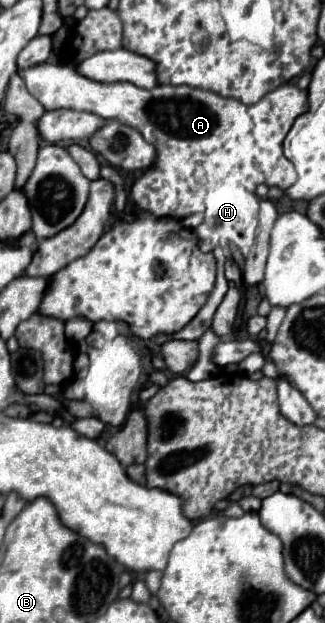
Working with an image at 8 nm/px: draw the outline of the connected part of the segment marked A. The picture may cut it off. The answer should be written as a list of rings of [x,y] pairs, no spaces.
[[[43,62],[19,70],[19,76],[45,110],[73,108],[93,112],[101,118],[133,126],[141,130],[147,142],[153,142],[157,148],[155,164],[133,182],[131,198],[141,210],[155,216],[181,220],[193,212],[201,212],[203,192],[199,188],[199,178],[215,174],[213,170],[217,168],[223,170],[225,176],[237,176],[237,183],[251,192],[255,192],[259,184],[285,190],[297,180],[293,164],[281,150],[281,142],[293,120],[307,110],[307,92],[297,86],[283,84],[265,94],[257,104],[245,106],[235,98],[223,98],[211,90],[191,86],[161,84],[145,90],[131,82],[95,82],[81,76],[75,66],[61,62]]]

